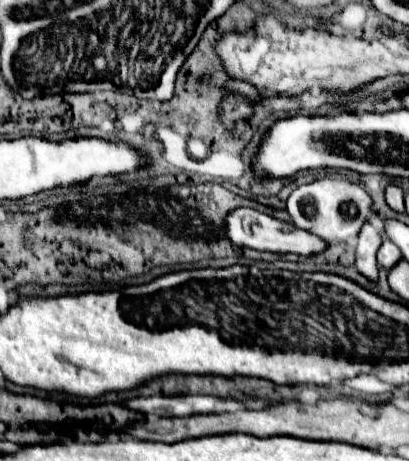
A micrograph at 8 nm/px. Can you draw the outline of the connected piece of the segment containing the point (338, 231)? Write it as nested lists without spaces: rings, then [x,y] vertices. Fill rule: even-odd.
[[[318,179],[314,183],[302,185],[292,191],[288,197],[288,213],[296,227],[310,231],[328,243],[354,243],[362,225],[372,215],[372,199],[370,195],[356,183],[346,179]]]

